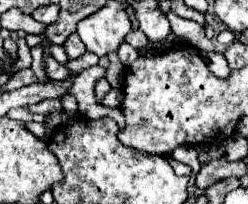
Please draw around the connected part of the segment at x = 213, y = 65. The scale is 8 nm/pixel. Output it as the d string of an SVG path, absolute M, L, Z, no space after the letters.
M202 52L202 56L204 56L204 60L206 60L206 64L208 64L208 68L214 76L218 76L218 78L228 78L230 76L230 68L224 60L224 54L220 54L220 52Z

